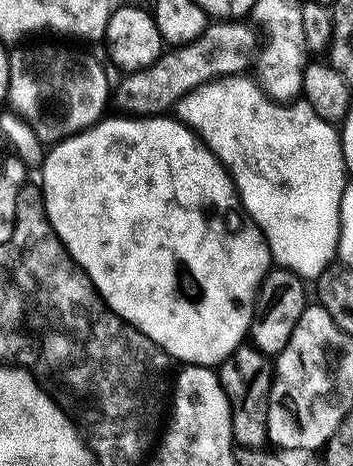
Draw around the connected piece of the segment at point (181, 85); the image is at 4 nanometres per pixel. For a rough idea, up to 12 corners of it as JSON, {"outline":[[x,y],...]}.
{"outline":[[212,22],[113,87],[127,117],[163,117],[185,93],[246,72],[257,35]]}

